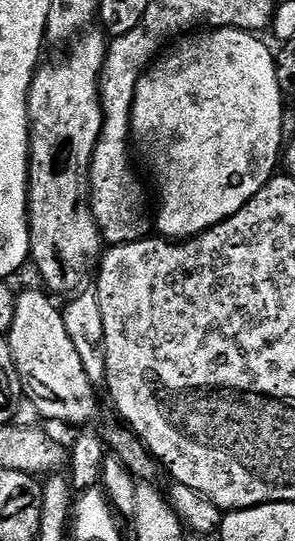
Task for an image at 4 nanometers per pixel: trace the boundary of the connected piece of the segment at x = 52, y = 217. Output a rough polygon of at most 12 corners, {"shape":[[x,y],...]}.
{"shape":[[108,37],[34,74],[29,260],[77,294],[104,249],[90,206]]}

